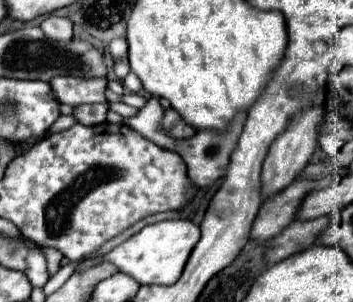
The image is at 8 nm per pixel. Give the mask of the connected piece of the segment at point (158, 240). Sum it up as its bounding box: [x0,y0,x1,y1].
[76,219,200,285]

